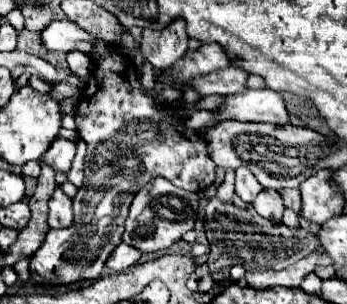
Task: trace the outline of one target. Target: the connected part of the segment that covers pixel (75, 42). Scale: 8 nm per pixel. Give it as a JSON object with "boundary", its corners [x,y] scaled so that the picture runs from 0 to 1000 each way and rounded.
{"boundary":[[[202,63],[150,69],[121,102],[121,135],[127,135],[133,161],[144,161],[144,168],[179,168],[179,174],[231,168],[254,188],[271,181],[271,155],[277,155],[277,122],[259,115],[254,102],[242,102],[236,89],[225,89]]]}

